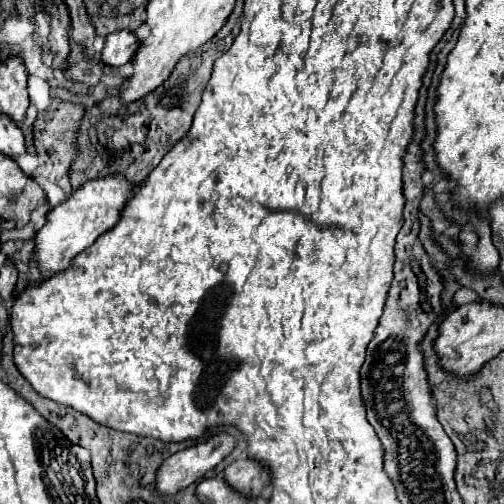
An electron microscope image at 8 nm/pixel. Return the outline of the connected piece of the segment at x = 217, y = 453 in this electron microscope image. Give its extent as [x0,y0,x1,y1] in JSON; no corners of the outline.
[155,434,235,496]

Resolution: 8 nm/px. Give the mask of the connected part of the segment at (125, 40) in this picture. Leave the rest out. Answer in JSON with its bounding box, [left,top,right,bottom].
[101,30,139,66]

